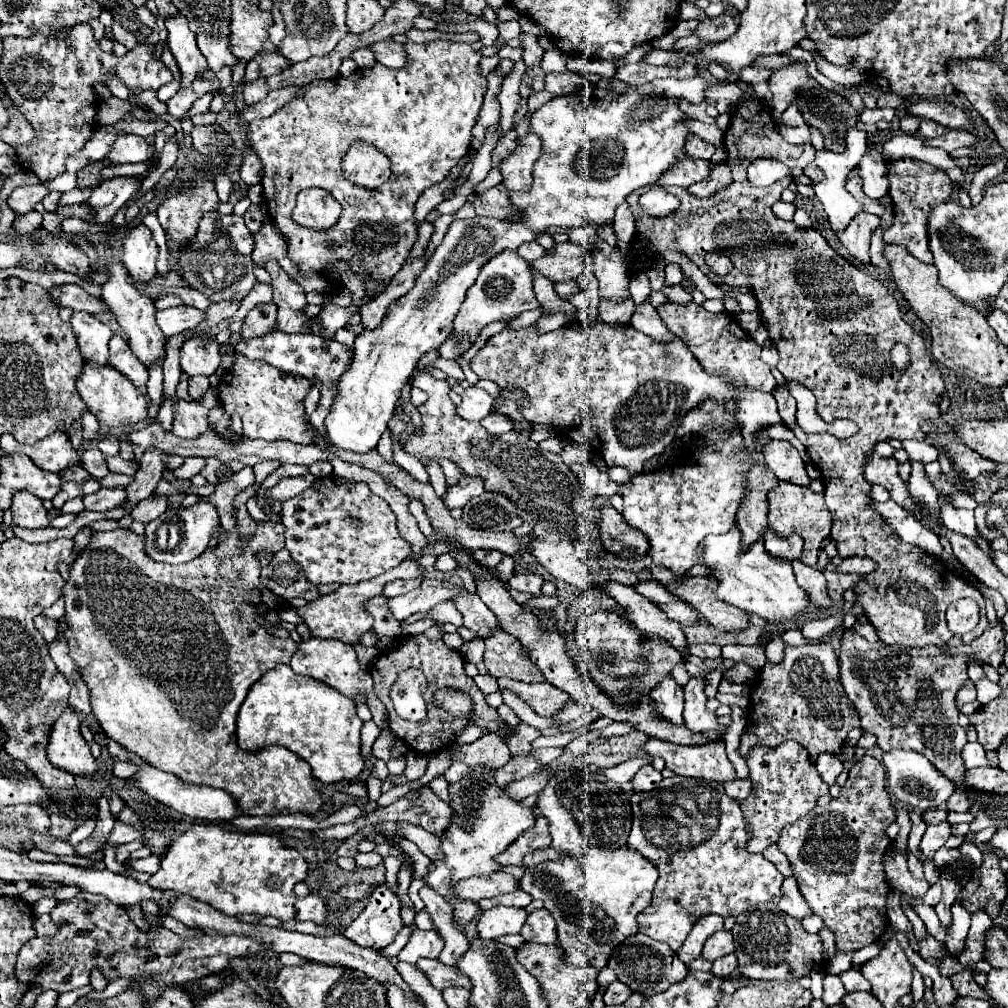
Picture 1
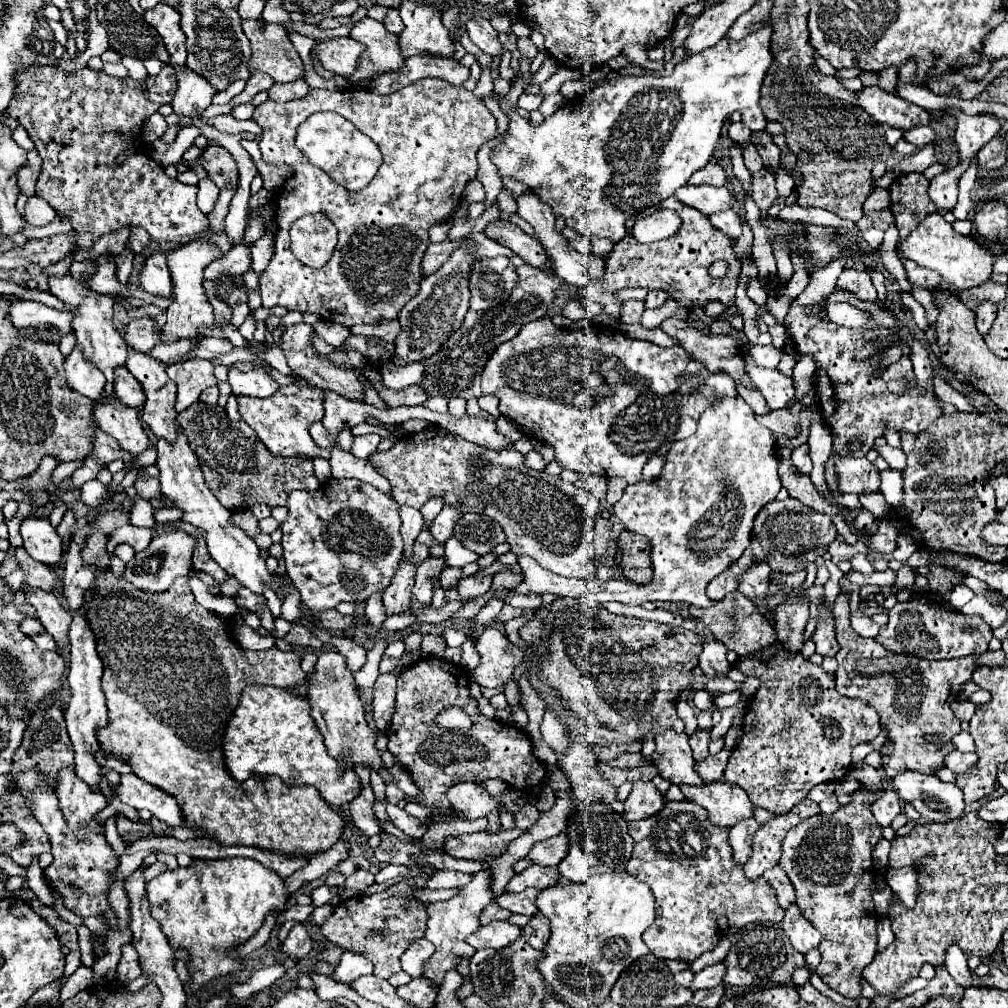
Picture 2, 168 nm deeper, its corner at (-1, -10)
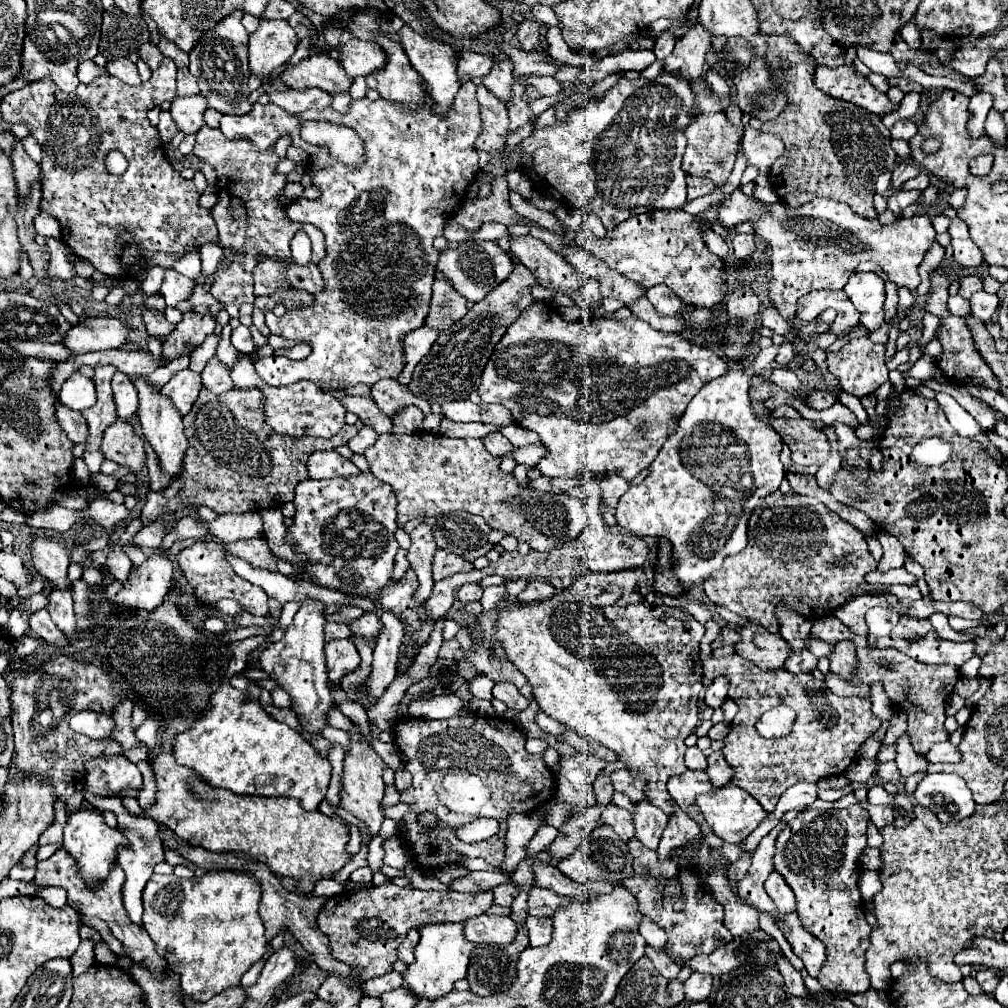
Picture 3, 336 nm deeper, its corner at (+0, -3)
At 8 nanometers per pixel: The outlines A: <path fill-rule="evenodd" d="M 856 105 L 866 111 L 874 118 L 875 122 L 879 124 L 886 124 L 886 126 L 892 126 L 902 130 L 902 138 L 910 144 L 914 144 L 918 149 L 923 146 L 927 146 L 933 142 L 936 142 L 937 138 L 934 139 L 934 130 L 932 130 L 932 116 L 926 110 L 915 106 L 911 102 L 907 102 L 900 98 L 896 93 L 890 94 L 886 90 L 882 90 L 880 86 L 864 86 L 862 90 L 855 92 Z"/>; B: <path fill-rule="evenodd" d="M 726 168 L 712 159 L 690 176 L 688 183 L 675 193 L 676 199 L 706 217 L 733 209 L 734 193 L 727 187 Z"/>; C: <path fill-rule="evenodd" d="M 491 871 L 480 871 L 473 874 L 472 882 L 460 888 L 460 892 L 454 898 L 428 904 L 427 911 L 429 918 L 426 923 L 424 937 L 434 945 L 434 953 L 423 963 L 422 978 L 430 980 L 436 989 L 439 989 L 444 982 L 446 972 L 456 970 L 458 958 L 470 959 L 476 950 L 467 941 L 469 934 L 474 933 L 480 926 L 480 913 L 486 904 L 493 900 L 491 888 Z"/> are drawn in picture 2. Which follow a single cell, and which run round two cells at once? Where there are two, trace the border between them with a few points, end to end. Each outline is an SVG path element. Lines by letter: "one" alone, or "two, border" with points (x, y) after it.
A: two, border (931, 124), (916, 125), (902, 131)
B: two, border (687, 183), (693, 185), (726, 185)
C: one

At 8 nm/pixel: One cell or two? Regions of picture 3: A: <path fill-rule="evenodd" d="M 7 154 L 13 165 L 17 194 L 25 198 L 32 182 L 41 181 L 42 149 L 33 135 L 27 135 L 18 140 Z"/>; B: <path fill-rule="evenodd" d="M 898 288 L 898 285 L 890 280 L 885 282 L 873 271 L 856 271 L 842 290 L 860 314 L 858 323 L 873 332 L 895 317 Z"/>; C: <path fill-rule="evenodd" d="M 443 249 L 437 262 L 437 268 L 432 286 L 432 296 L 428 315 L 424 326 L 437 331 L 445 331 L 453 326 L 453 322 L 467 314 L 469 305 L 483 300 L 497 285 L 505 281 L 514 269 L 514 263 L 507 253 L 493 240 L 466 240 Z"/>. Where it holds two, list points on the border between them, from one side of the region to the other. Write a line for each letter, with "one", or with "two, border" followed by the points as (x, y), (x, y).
A: two, border (20, 140), (26, 154), (39, 164)
B: two, border (885, 282), (883, 286), (885, 297), (882, 303), (883, 322)
C: two, border (437, 273), (441, 273), (469, 304)

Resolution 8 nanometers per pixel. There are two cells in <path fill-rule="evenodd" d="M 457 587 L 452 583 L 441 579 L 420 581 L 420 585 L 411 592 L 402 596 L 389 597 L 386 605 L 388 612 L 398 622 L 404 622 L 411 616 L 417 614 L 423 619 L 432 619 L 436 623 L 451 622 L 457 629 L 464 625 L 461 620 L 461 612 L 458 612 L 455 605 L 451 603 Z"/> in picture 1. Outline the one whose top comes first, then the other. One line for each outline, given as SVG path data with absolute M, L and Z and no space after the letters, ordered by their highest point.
M444 579L421 580L420 585L411 592L402 596L389 597L386 605L395 620L404 622L411 614L424 612L443 601L450 601L450 597L453 597L457 589L455 585Z
M443 601L440 604L436 604L435 607L430 608L424 612L419 612L417 616L421 616L423 619L432 619L436 623L451 622L455 624L457 629L464 625L464 621L461 620L461 612L458 612L455 605L451 601Z

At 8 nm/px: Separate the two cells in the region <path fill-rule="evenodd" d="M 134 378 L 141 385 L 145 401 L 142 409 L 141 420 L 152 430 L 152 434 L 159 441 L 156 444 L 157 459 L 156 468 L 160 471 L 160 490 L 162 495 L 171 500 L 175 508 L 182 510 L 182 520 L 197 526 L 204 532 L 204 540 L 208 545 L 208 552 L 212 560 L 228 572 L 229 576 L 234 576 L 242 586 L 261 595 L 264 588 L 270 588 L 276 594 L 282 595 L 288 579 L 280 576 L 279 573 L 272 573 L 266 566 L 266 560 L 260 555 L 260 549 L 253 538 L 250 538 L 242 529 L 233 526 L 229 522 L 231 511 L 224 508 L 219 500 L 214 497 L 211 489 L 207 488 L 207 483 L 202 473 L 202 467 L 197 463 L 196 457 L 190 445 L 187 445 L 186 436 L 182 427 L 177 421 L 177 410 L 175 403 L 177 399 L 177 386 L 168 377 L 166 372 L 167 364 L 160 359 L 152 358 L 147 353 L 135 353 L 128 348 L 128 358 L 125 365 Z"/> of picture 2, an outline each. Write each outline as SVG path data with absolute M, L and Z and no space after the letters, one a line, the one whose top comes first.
M128 348L128 358L125 368L138 380L145 396L142 409L139 411L141 420L146 422L150 430L152 430L152 434L154 434L157 439L174 445L174 442L176 442L178 438L179 429L177 421L177 414L179 413L175 410L177 386L175 386L174 381L168 377L168 373L166 372L167 364L160 359L148 356L147 353L135 353L134 350Z
M182 427L178 429L178 438L174 445L163 440L156 444L157 459L156 468L160 471L160 490L162 495L171 500L175 508L182 510L182 520L197 526L204 532L204 540L208 545L208 552L212 560L228 572L229 576L234 576L242 586L261 595L264 588L270 588L276 594L282 595L288 579L280 576L279 573L272 573L266 566L266 560L260 555L260 549L253 538L250 538L242 529L233 526L229 522L231 511L224 508L219 500L214 497L211 489L207 488L207 483L202 473L202 467L197 463L196 457L190 445L187 445L186 436Z

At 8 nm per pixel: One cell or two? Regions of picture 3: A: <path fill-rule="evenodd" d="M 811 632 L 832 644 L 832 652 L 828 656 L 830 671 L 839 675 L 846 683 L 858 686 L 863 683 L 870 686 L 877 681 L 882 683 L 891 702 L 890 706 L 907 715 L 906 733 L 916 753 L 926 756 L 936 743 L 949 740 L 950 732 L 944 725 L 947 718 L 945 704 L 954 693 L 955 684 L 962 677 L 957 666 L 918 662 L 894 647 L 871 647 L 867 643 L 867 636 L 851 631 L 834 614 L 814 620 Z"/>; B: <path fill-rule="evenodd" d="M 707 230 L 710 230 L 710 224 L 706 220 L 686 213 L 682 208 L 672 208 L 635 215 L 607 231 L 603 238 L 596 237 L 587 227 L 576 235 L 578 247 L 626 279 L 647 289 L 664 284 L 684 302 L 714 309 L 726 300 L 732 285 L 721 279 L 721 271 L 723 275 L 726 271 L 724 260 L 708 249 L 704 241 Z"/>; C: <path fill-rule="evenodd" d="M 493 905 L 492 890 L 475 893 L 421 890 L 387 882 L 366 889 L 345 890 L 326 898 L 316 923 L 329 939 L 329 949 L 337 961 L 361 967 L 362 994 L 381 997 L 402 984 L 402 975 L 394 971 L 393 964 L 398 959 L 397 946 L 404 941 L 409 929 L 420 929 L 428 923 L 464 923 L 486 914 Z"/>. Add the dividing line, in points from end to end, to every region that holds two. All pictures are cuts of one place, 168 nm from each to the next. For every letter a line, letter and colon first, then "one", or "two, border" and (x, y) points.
A: two, border (832, 644), (839, 639), (849, 639), (854, 644), (857, 663), (846, 682)
B: one
C: two, border (393, 970), (384, 974), (374, 975), (362, 982)

